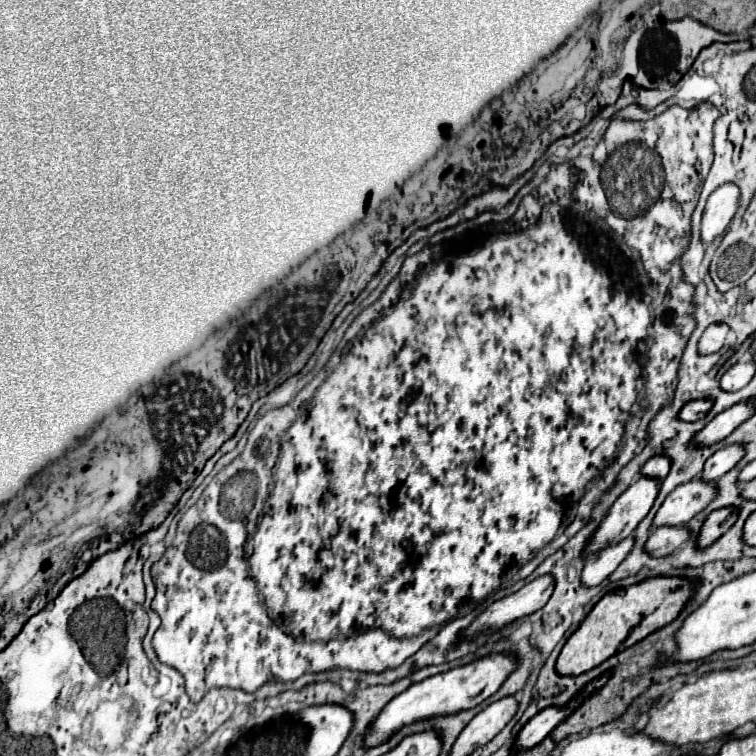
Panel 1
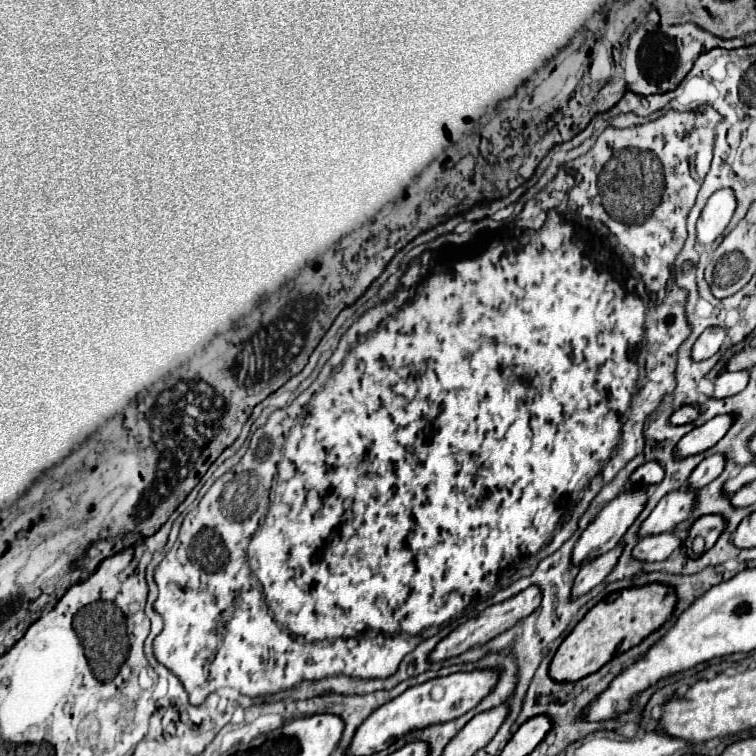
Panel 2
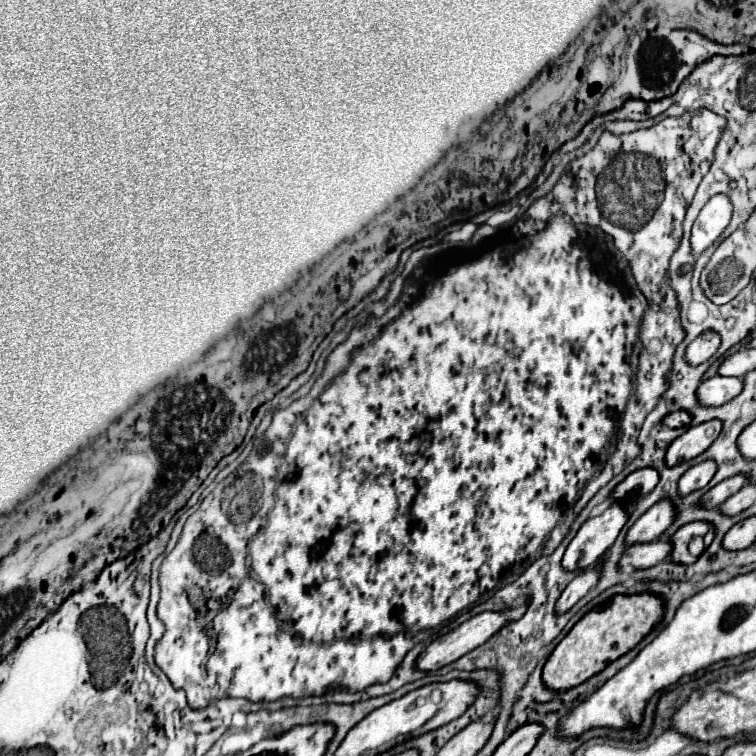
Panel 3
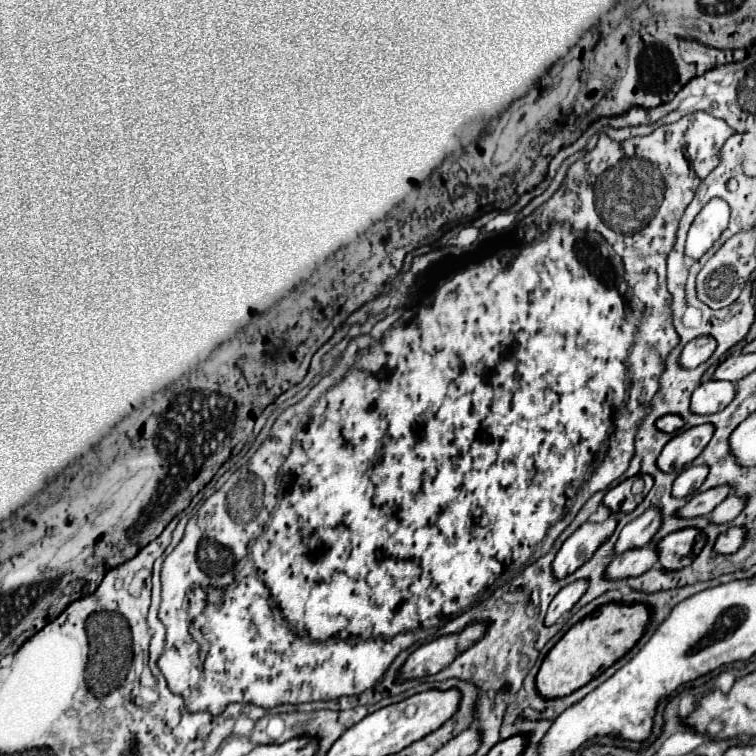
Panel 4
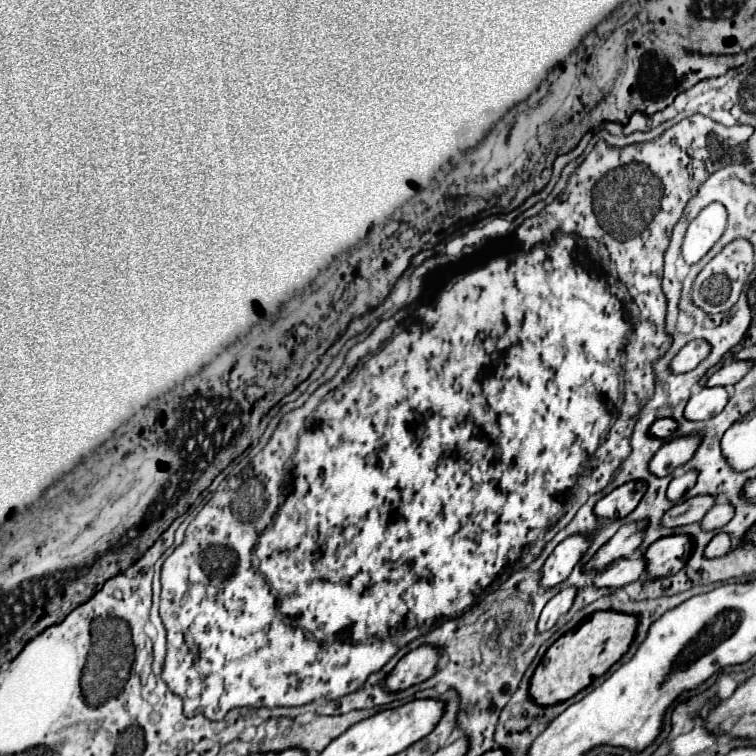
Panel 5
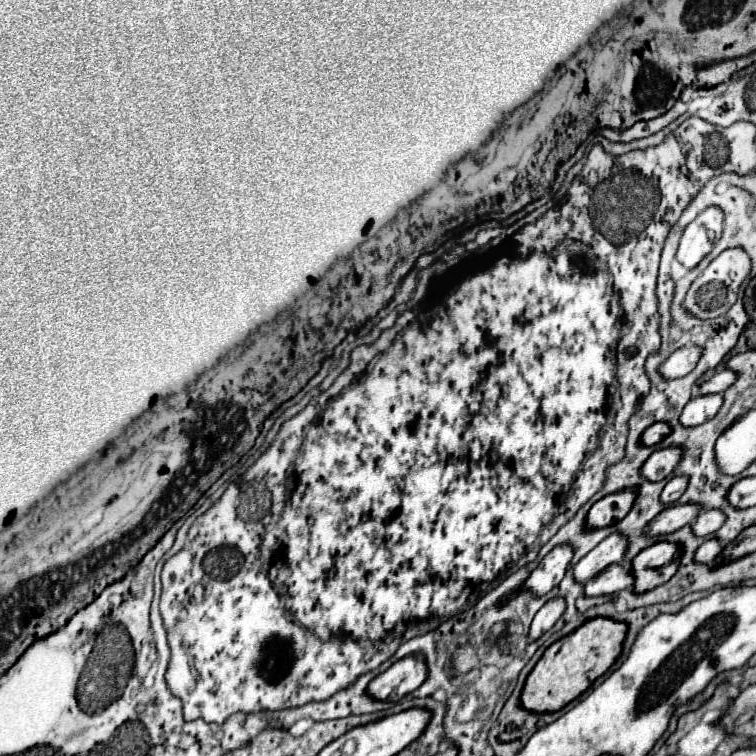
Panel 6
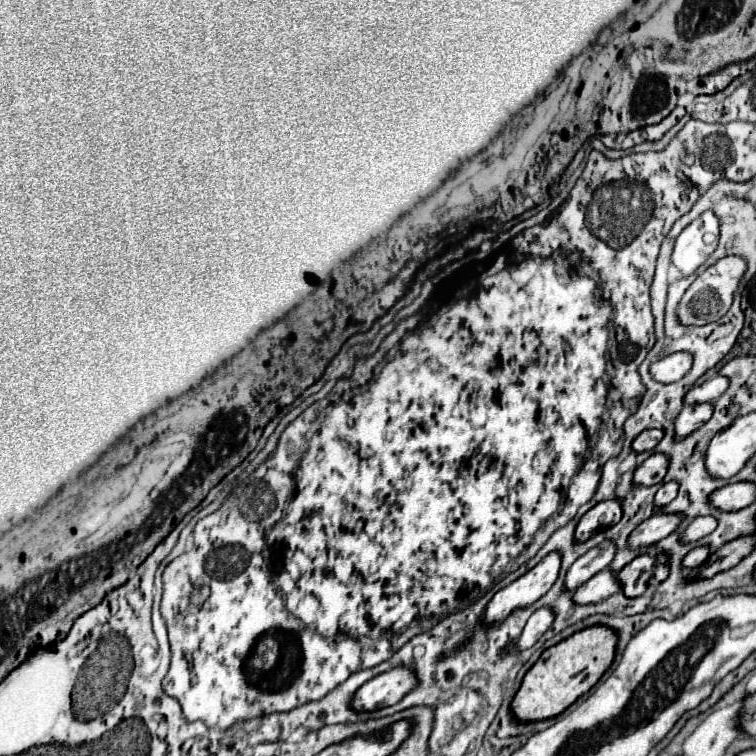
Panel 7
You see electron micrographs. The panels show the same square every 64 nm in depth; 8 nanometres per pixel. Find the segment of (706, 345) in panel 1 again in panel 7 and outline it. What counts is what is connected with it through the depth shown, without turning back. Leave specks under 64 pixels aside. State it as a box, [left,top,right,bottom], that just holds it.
[650,352,694,384]

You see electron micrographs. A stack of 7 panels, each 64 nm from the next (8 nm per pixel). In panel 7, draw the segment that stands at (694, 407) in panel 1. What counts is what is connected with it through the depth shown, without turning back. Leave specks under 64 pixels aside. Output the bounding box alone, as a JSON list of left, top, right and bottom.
[632,428,664,452]

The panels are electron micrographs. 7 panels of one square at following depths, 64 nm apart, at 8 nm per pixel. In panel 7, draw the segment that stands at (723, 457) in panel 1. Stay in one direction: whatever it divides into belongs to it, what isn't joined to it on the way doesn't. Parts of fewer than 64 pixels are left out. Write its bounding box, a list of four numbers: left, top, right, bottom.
[654,480,680,508]

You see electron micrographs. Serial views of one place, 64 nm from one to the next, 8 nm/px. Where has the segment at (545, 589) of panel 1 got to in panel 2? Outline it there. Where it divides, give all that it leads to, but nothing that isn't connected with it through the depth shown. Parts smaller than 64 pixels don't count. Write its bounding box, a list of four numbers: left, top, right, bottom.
[430,584,542,662]

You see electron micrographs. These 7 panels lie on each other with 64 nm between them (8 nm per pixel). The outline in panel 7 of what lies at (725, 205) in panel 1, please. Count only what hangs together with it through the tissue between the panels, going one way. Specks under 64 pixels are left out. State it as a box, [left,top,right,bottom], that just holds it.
[672,210,720,274]

